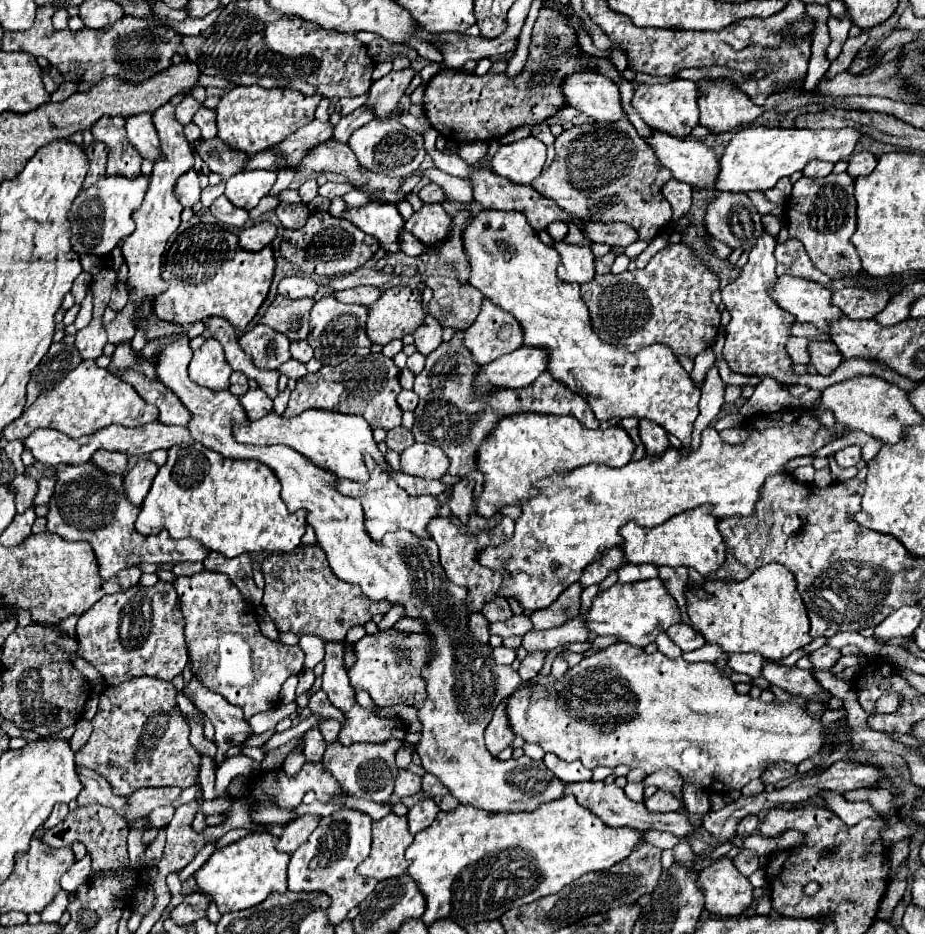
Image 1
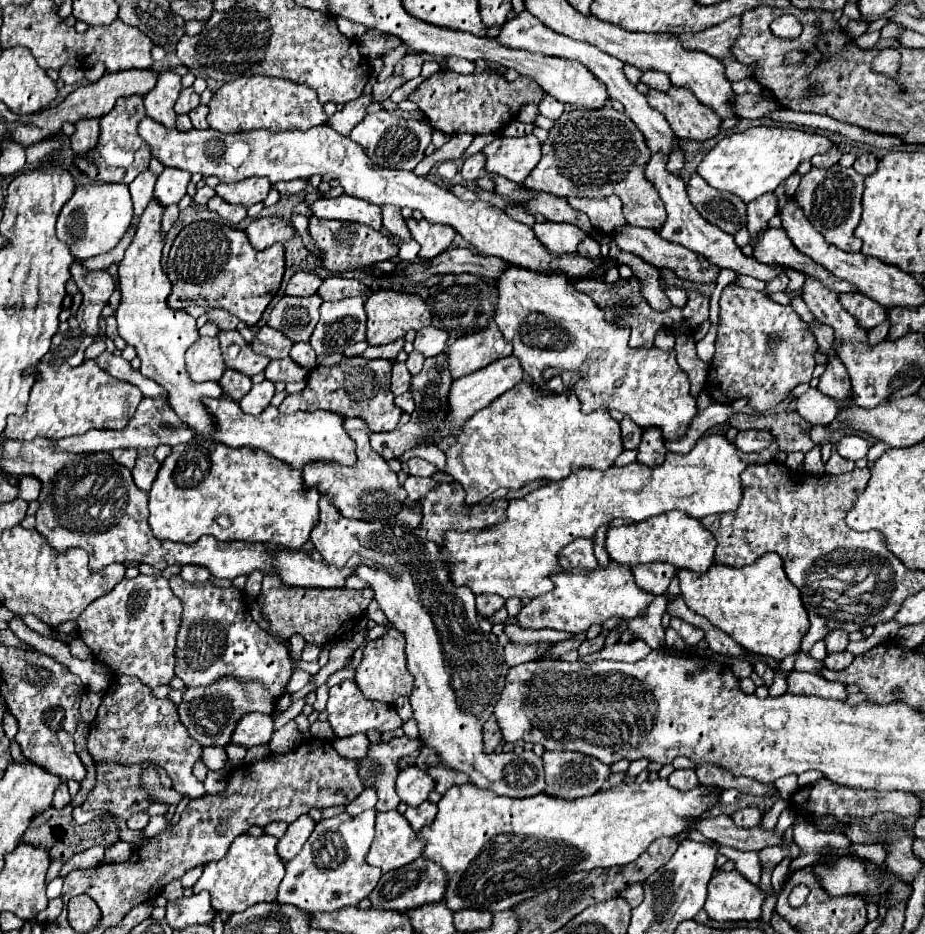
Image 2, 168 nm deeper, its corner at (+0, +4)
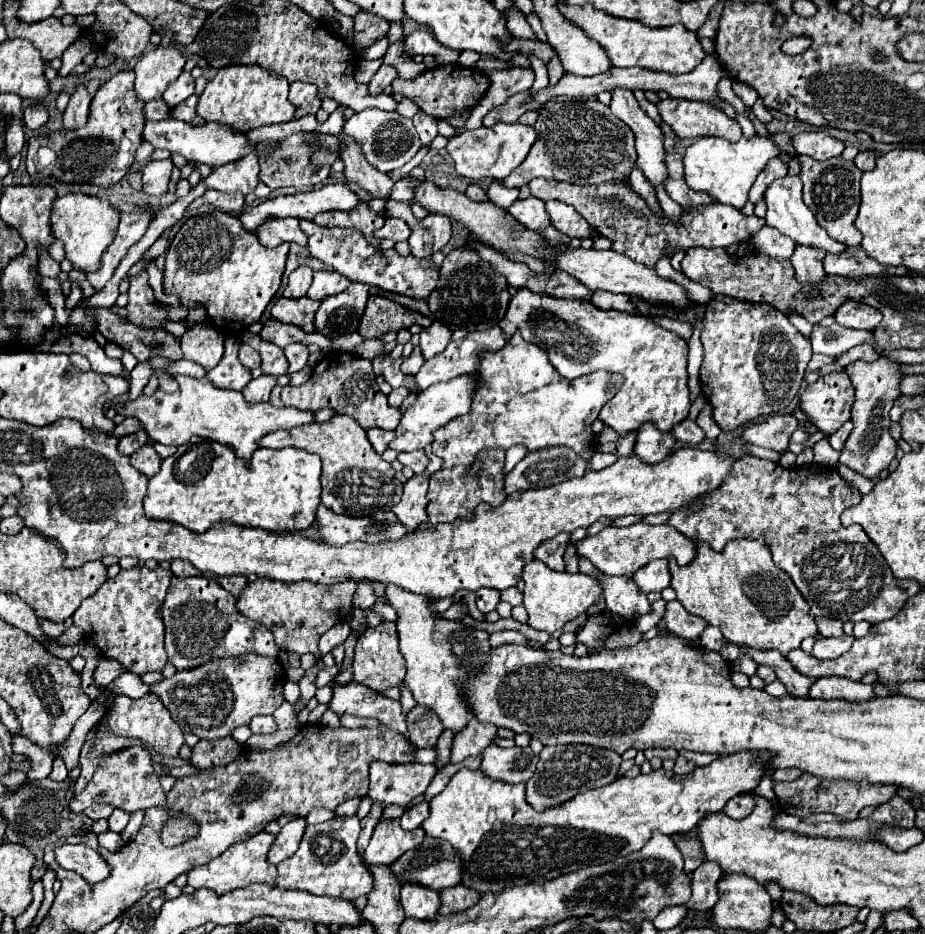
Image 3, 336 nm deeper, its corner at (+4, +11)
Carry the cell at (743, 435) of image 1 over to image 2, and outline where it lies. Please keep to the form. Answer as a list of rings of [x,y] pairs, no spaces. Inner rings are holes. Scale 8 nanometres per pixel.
[[[765,429],[739,431],[735,437],[735,445],[741,451],[761,451],[765,449],[765,445],[769,445],[769,441],[771,441],[771,433]]]

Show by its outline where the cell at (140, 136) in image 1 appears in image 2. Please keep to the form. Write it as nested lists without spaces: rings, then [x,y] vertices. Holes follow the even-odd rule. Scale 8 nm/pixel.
[[[143,117],[139,121],[139,135],[141,139],[151,147],[151,155],[155,159],[159,159],[165,167],[177,167],[189,173],[201,173],[203,177],[215,175],[225,183],[233,183],[233,181],[241,181],[253,175],[265,175],[269,177],[271,183],[279,183],[279,181],[291,181],[291,179],[309,179],[313,175],[329,175],[331,179],[337,179],[347,195],[365,199],[371,205],[397,205],[397,207],[411,207],[411,209],[419,209],[423,213],[423,217],[431,223],[443,223],[443,225],[451,225],[467,243],[471,243],[481,255],[493,255],[505,261],[513,261],[521,267],[527,269],[537,269],[537,271],[565,271],[569,273],[571,279],[575,277],[589,277],[593,269],[597,269],[603,259],[599,261],[591,261],[583,255],[577,253],[577,257],[553,257],[547,253],[547,249],[543,249],[543,245],[537,241],[533,229],[529,229],[527,225],[521,225],[517,221],[513,221],[503,209],[487,203],[487,201],[473,201],[473,203],[465,203],[461,199],[457,199],[453,193],[449,193],[445,187],[435,185],[433,181],[425,179],[425,177],[417,177],[415,173],[405,173],[399,169],[385,169],[379,167],[375,163],[371,163],[371,159],[365,155],[363,147],[357,145],[355,141],[351,141],[349,137],[341,135],[341,133],[333,133],[333,129],[329,129],[327,125],[319,125],[307,131],[285,131],[285,133],[265,133],[265,131],[253,131],[253,133],[217,133],[215,129],[191,129],[191,131],[177,131],[177,129],[165,129],[161,123],[153,121],[151,117]]]

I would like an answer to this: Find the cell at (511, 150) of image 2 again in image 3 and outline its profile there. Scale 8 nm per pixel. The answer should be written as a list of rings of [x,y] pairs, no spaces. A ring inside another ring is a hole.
[[[517,122],[517,124],[497,124],[493,128],[465,130],[459,136],[449,138],[445,150],[455,160],[455,168],[461,176],[471,180],[479,180],[479,178],[505,180],[525,160],[533,142],[535,142],[533,126],[525,126]]]

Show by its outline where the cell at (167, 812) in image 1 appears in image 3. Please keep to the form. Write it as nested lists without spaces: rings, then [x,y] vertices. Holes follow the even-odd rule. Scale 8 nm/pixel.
[[[113,810],[107,820],[109,820],[109,830],[113,830],[113,832],[123,832],[123,828],[125,828],[127,822],[129,822],[129,814],[125,814],[123,810]]]

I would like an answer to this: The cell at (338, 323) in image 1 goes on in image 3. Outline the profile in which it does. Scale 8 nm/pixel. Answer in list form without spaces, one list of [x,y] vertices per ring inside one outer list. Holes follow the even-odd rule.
[[[351,284],[345,292],[329,296],[325,302],[321,302],[315,314],[317,332],[327,338],[355,332],[363,316],[369,294],[371,294],[369,286]]]

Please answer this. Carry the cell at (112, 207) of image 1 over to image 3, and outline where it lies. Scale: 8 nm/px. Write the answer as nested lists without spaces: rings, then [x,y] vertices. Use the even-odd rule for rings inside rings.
[[[67,194],[57,198],[51,208],[51,232],[63,242],[65,258],[79,272],[97,272],[101,268],[101,256],[113,242],[113,232],[119,222],[119,212],[111,208],[107,200],[99,200],[85,194]]]

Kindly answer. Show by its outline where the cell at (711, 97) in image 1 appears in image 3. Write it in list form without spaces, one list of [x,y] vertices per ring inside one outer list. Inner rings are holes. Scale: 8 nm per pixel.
[[[563,2],[559,4],[559,10],[561,10],[561,14],[565,14],[565,18],[573,20],[575,26],[585,30],[585,34],[589,38],[597,40],[605,48],[605,52],[611,56],[613,66],[617,66],[617,68],[639,66],[639,68],[647,68],[647,70],[663,70],[669,74],[685,74],[687,70],[695,70],[701,64],[701,60],[705,58],[705,52],[703,52],[697,36],[693,32],[685,30],[685,26],[681,26],[681,24],[675,24],[669,28],[649,28],[641,22],[609,18],[605,12],[593,10],[591,6],[577,10],[573,6],[565,6]]]

